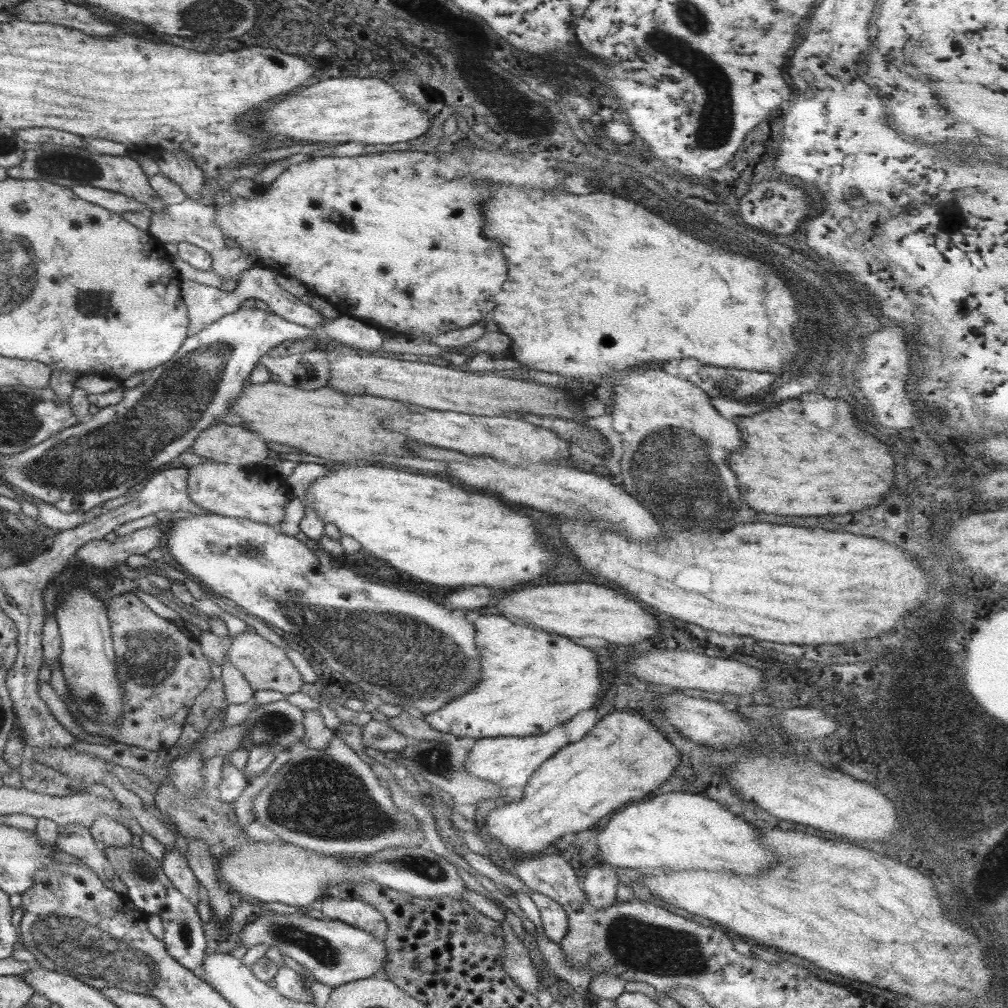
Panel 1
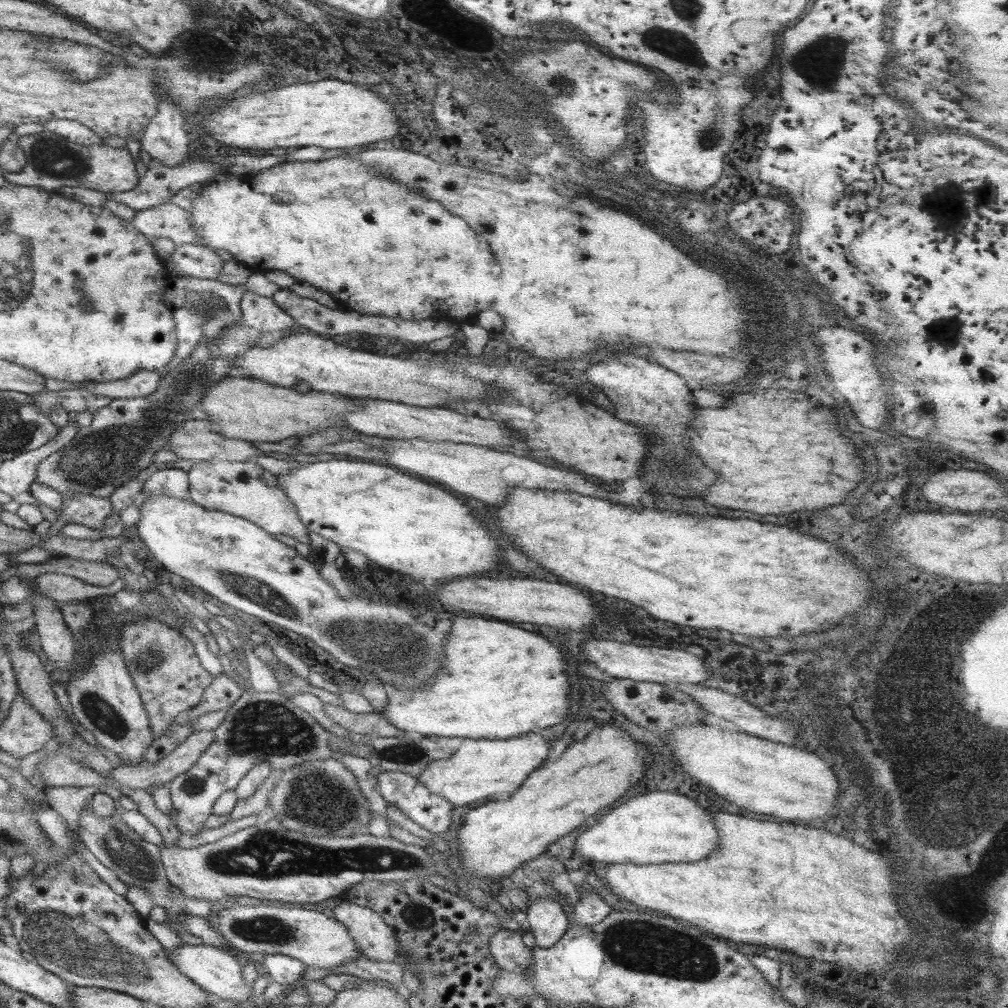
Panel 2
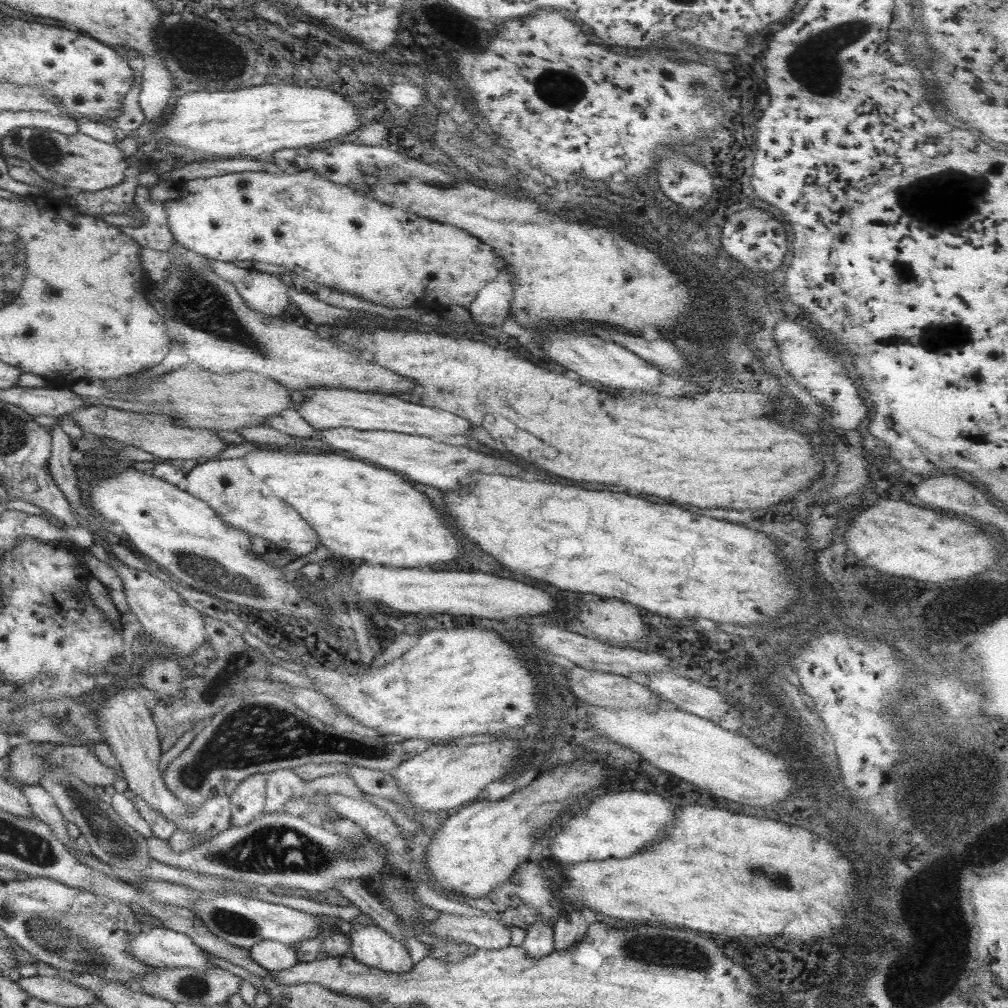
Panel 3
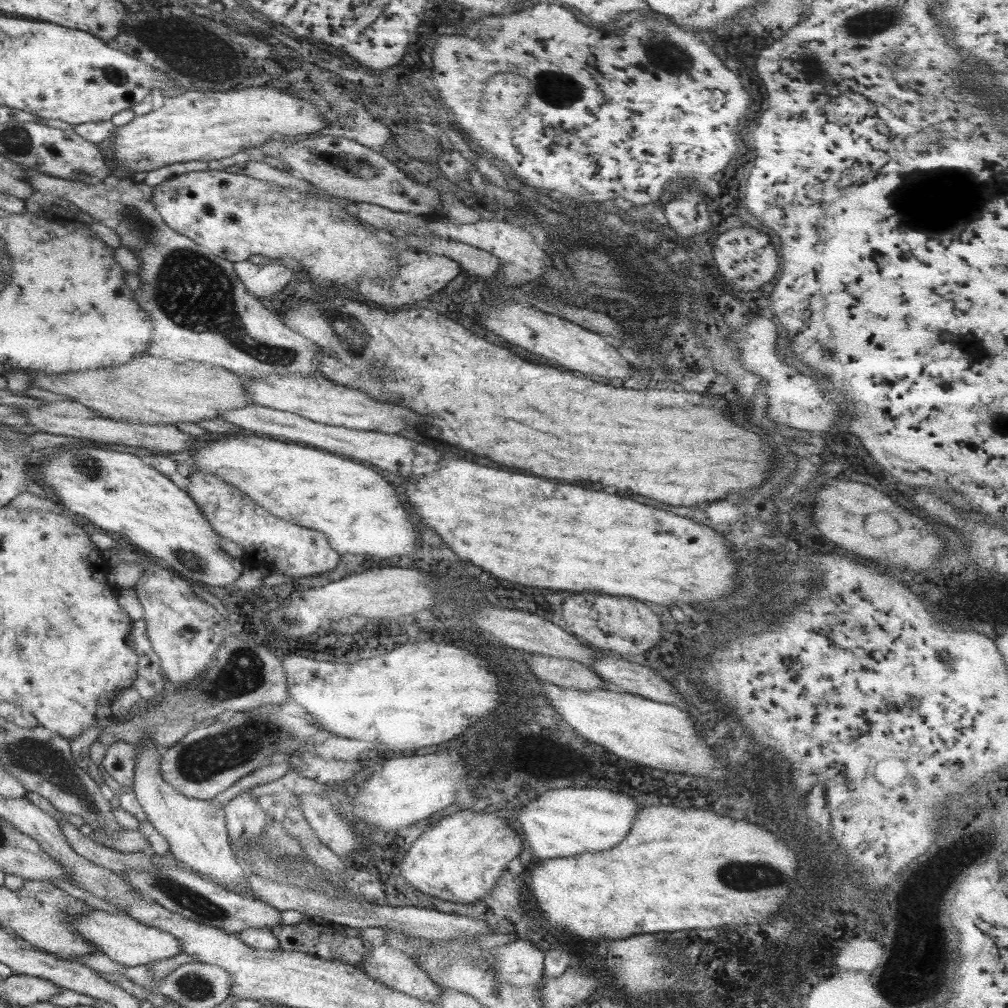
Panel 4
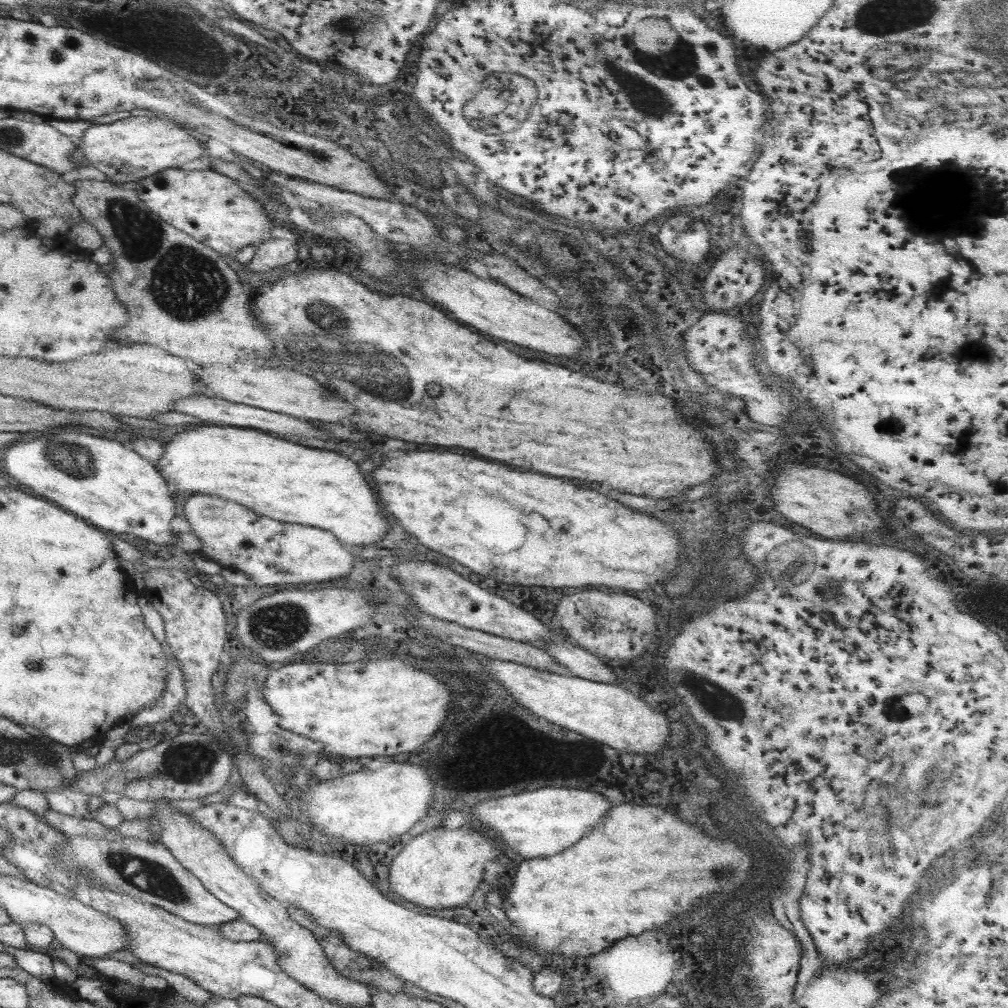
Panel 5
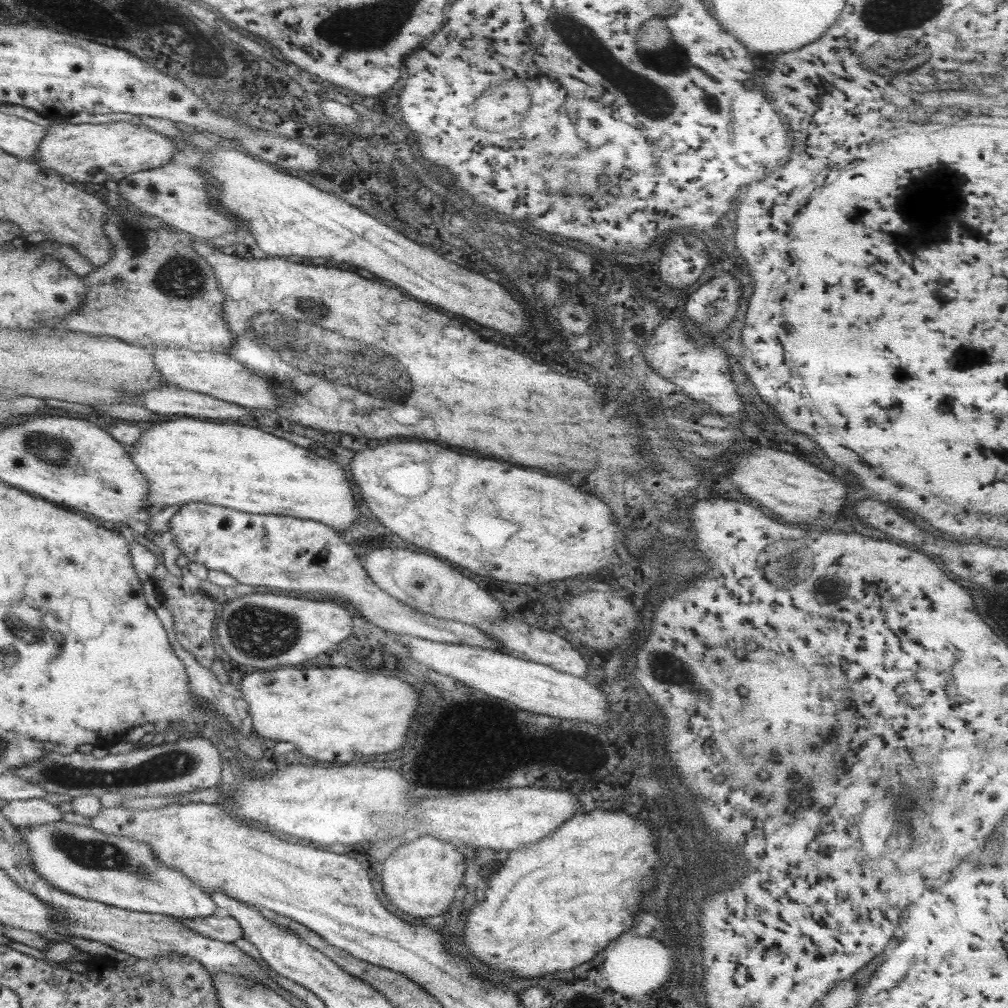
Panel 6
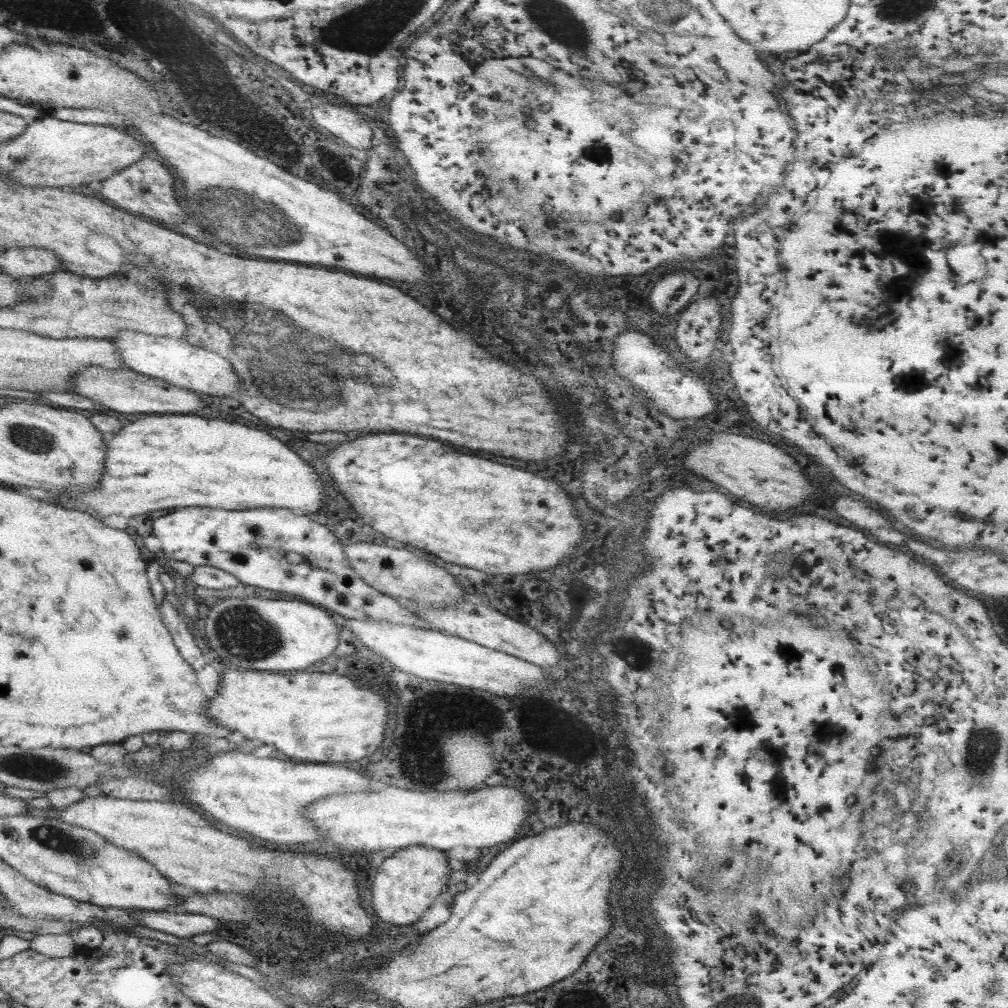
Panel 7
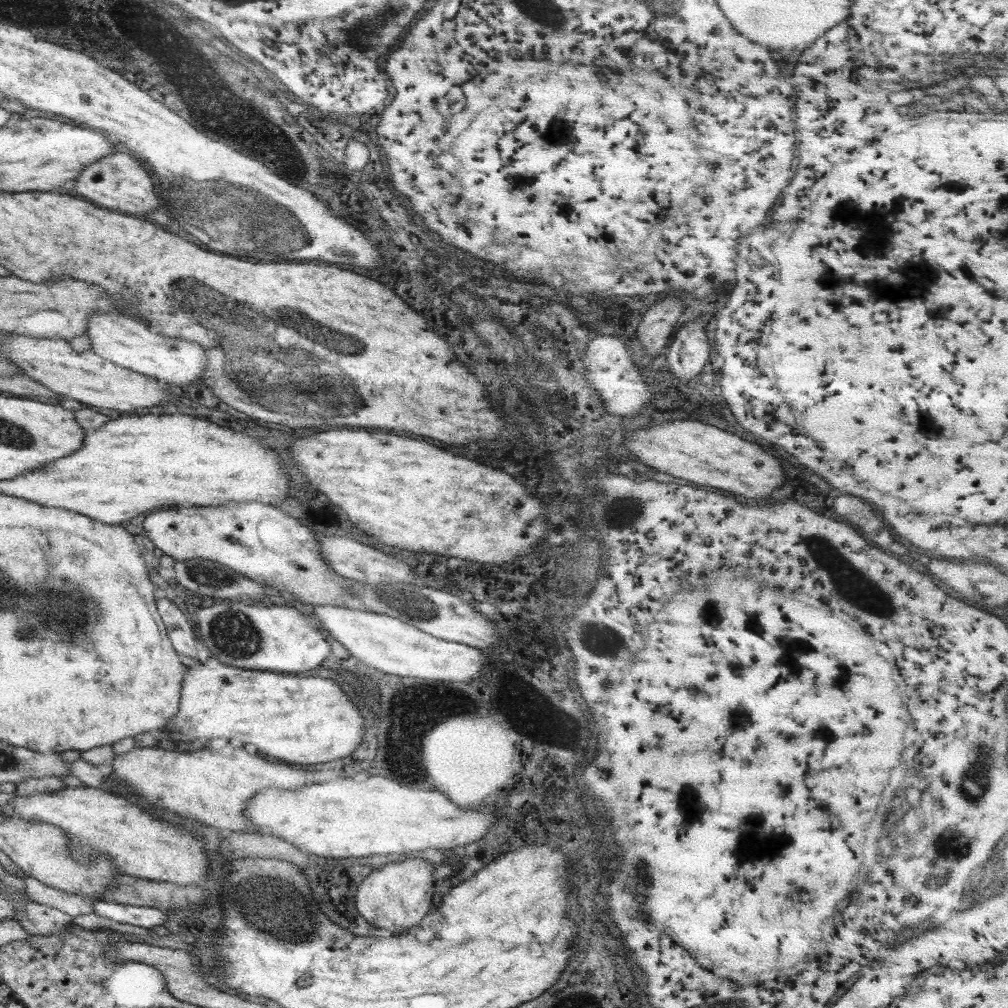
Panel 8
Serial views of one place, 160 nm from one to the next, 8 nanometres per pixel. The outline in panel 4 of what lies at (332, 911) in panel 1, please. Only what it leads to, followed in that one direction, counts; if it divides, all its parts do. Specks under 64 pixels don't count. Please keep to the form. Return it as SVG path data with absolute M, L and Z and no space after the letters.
M375 943L372 952L363 960L363 970L384 986L417 1001L436 1004L440 991L429 974L412 959L386 944Z

